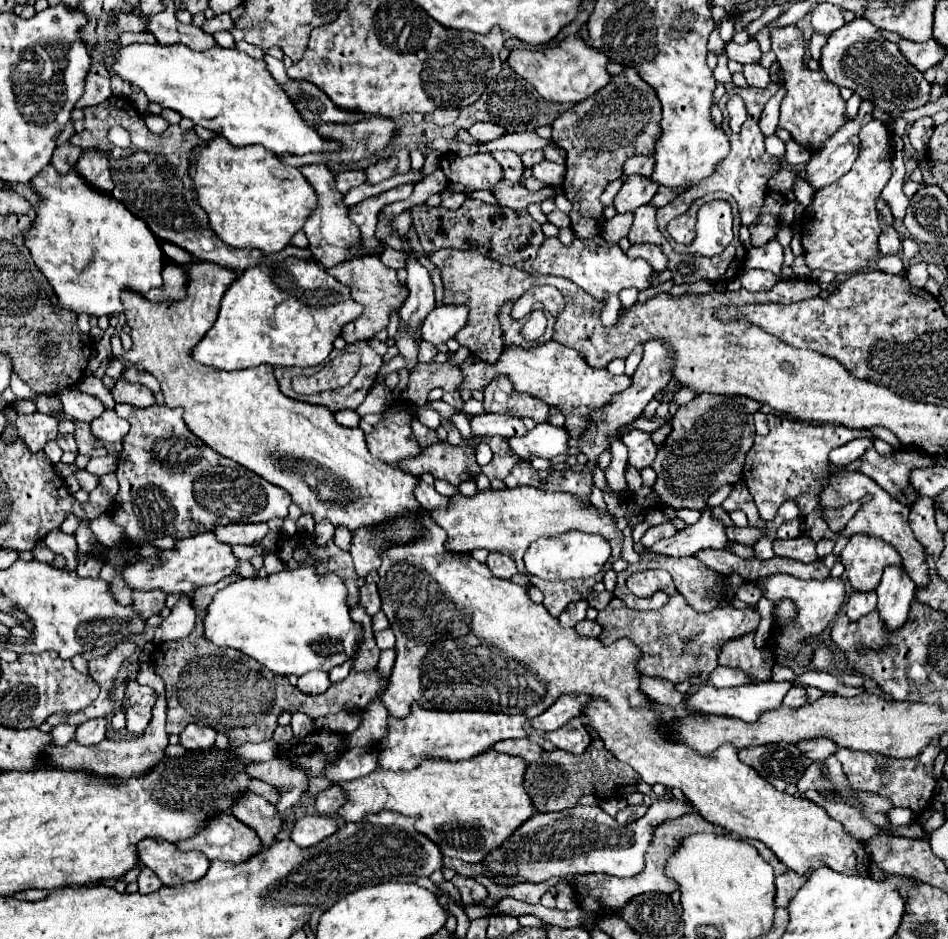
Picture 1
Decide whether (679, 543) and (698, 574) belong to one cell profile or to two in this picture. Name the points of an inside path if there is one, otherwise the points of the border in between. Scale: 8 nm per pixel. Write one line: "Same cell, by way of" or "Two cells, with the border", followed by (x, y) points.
Two cells, with the border (640, 555), (655, 554), (667, 557), (682, 557), (693, 555)

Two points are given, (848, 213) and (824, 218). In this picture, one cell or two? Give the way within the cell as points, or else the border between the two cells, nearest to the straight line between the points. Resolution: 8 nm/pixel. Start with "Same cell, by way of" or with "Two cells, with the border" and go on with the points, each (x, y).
Same cell, by way of (834, 209)

